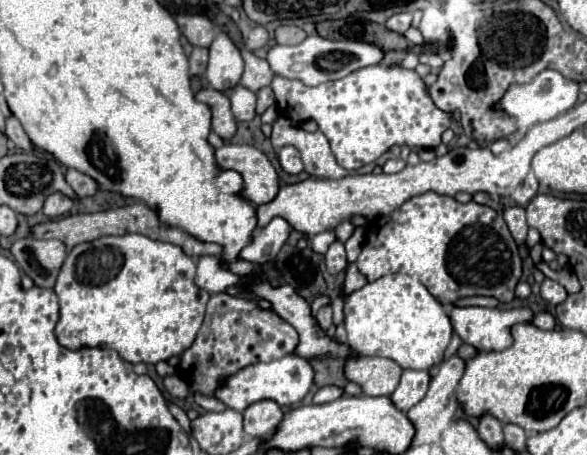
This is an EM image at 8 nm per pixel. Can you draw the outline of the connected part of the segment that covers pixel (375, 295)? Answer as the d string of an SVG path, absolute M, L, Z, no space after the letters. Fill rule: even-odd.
M385 275L343 297L347 345L357 355L393 359L403 369L429 369L441 363L453 325L445 309L417 279L409 275Z

